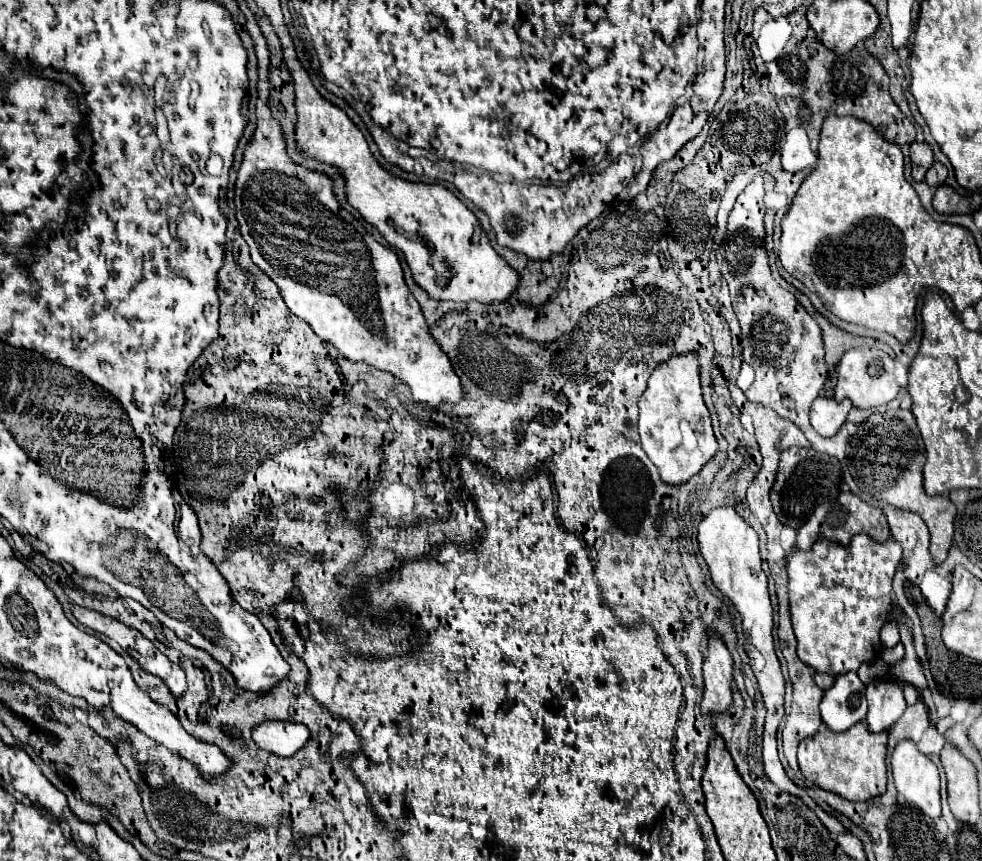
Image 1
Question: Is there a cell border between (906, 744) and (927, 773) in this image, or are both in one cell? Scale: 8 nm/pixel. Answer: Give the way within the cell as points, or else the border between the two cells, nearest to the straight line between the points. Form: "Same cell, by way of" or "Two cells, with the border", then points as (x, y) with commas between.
Same cell, by way of (917, 773)

